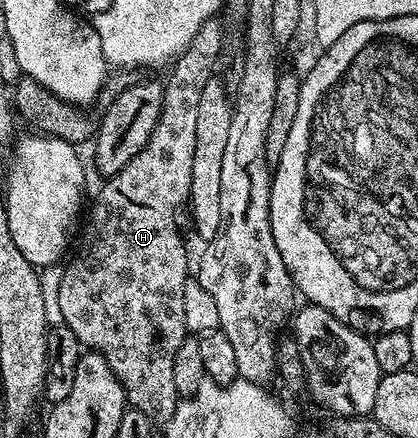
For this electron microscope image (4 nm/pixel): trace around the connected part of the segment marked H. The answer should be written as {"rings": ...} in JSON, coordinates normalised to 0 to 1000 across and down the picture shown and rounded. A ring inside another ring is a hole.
{"rings":[[[505,43],[474,64],[469,80],[426,123],[414,142],[419,148],[416,160],[407,167],[407,178],[392,185],[383,272],[344,336],[344,345],[328,349],[275,404],[242,416],[246,420],[244,434],[237,436],[234,452],[227,454],[225,470],[215,477],[215,498],[206,505],[206,534],[196,541],[196,562],[189,564],[187,580],[170,591],[167,607],[151,619],[148,635],[139,642],[139,705],[148,712],[146,731],[177,758],[182,774],[199,792],[239,808],[258,829],[258,838],[268,838],[278,865],[301,895],[309,932],[330,934],[361,957],[409,952],[431,913],[421,872],[411,865],[411,829],[421,820],[421,801],[431,801],[431,783],[440,783],[450,767],[440,737],[440,646],[450,639],[450,623],[445,623],[445,568],[435,562],[435,541],[426,534],[426,514],[416,502],[426,495],[426,475],[433,468],[438,475],[455,454],[462,336],[469,331],[469,263],[476,258],[478,217],[486,215],[488,194],[514,174],[514,148],[522,130],[531,123],[531,94],[536,89],[538,71],[529,46]]]}

